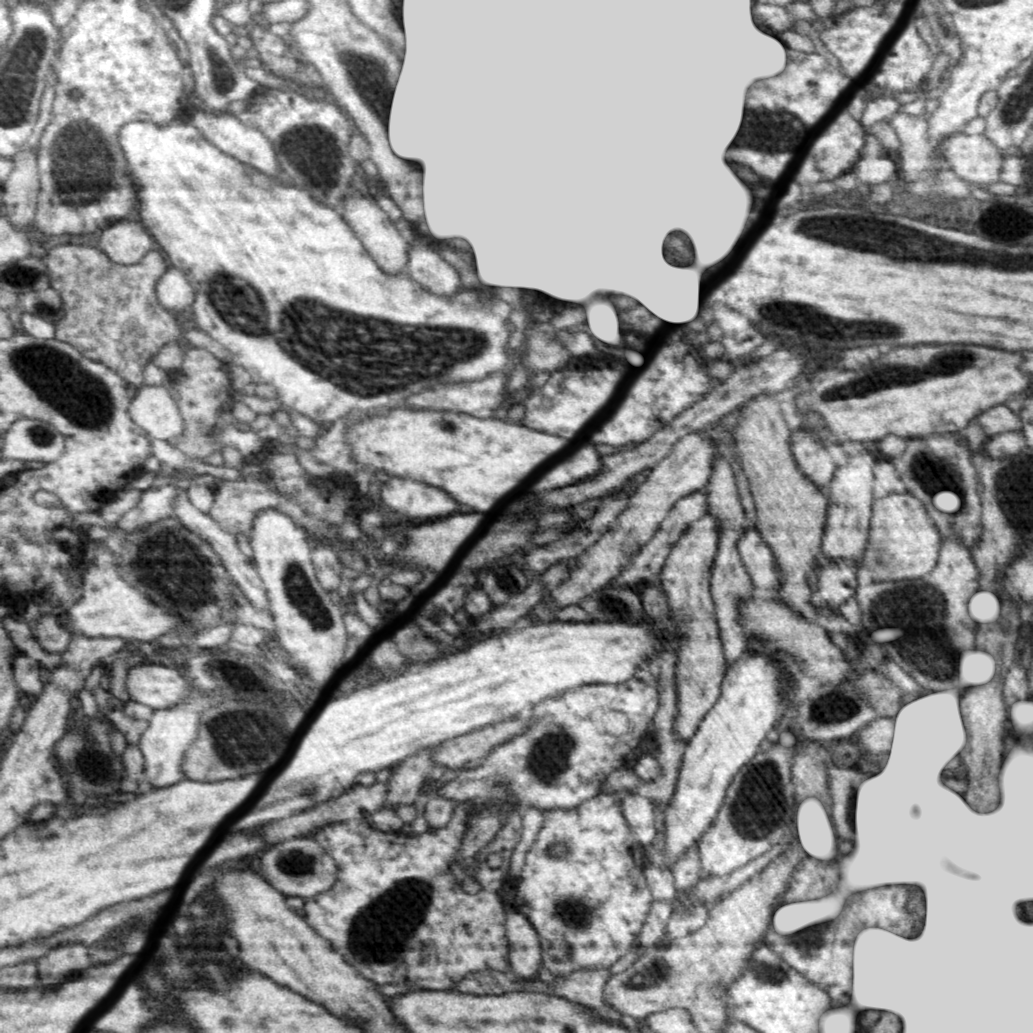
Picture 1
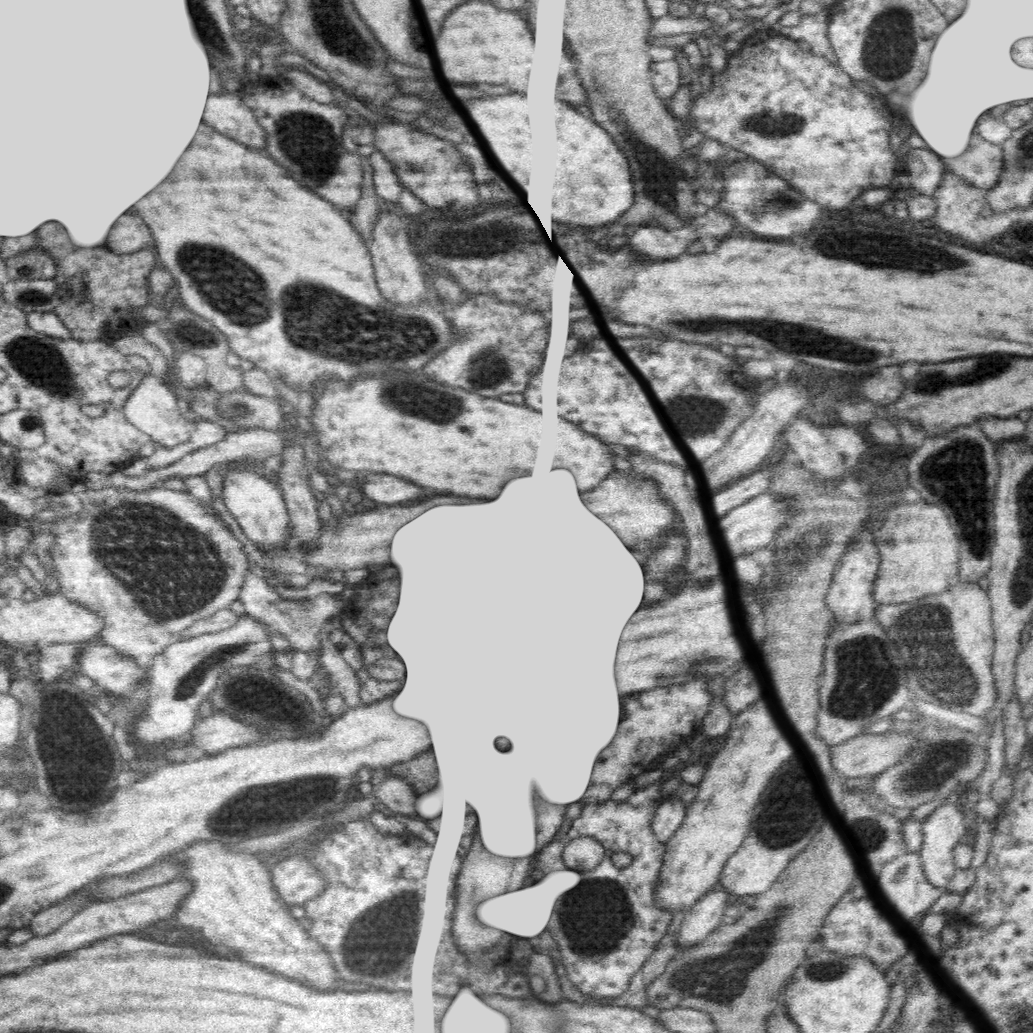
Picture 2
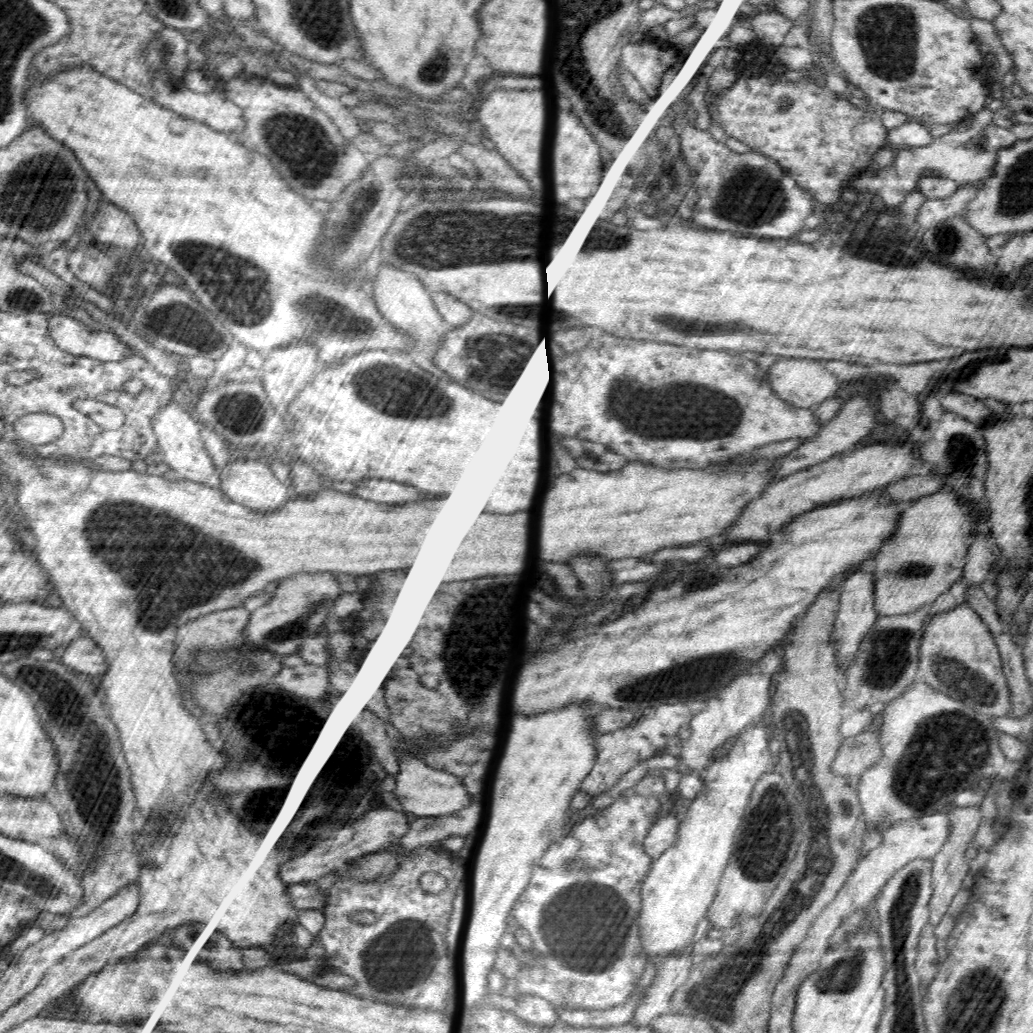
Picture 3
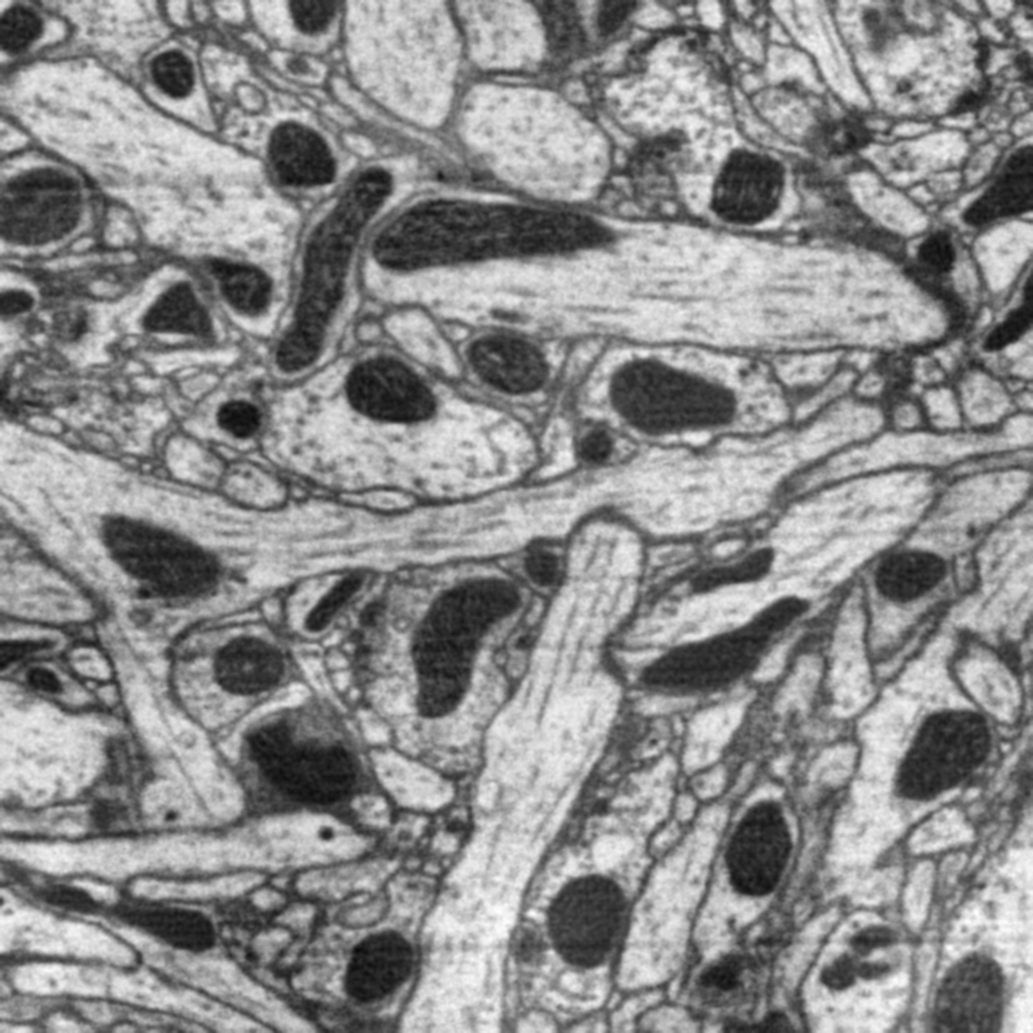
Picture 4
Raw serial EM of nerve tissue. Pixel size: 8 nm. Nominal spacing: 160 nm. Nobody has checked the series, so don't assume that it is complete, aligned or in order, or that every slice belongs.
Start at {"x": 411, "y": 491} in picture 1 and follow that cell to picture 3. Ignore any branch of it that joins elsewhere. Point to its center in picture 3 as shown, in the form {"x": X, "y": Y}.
{"x": 381, "y": 491}

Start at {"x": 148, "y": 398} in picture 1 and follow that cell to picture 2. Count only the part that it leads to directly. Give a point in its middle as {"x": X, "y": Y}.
{"x": 151, "y": 407}

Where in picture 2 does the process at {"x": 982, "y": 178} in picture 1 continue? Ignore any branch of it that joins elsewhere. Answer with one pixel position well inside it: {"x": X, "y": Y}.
{"x": 978, "y": 162}

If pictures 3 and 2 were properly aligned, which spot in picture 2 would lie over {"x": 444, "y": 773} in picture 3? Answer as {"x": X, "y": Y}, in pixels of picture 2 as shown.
{"x": 410, "y": 763}

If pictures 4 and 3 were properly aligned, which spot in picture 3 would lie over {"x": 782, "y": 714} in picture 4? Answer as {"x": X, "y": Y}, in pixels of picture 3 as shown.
{"x": 786, "y": 720}

